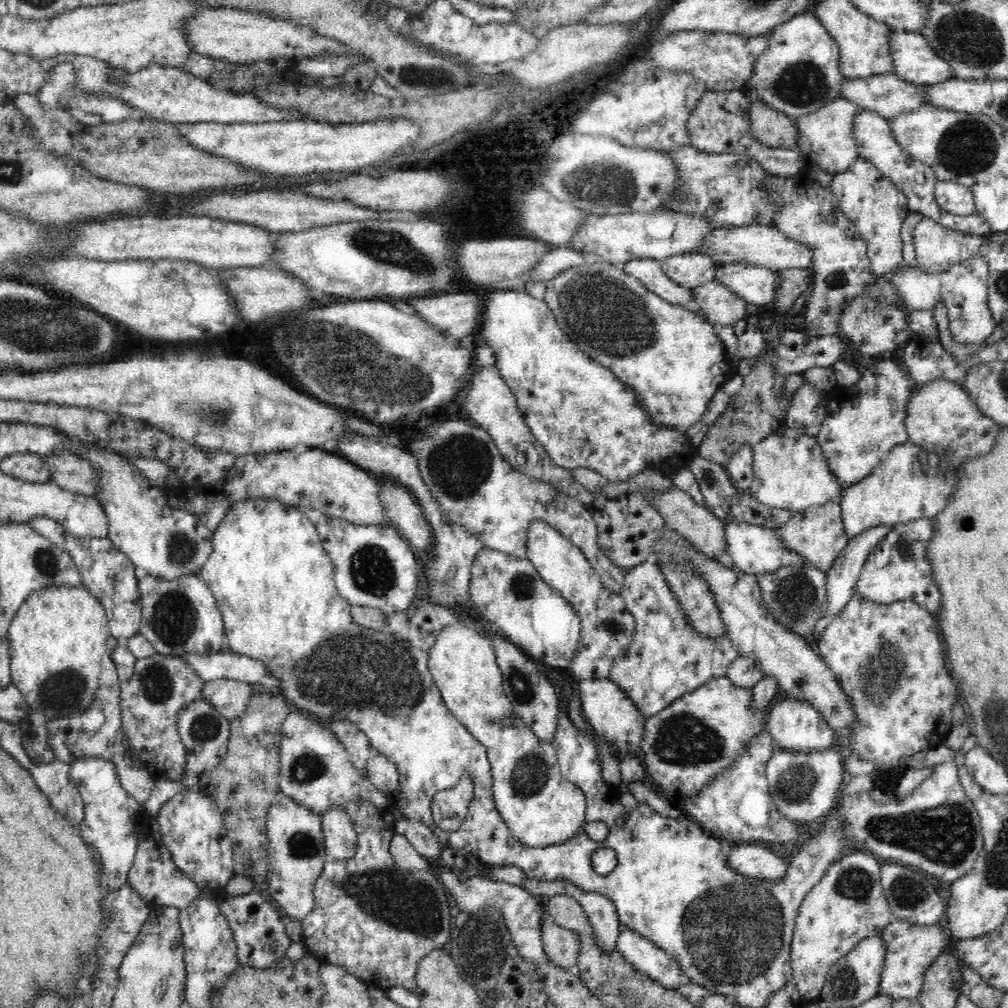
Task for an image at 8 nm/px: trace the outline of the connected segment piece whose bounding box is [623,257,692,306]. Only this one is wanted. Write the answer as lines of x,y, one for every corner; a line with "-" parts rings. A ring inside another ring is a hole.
639,258
624,264
626,273
637,278
650,292
655,292
669,304
688,306
692,300
690,289
682,288
664,274
663,261

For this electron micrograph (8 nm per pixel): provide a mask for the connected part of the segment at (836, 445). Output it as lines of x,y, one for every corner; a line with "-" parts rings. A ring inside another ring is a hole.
886,360
868,368
853,386
838,390
834,397
836,410
830,407
832,412
827,413
816,438
840,494
870,476
872,469
896,444
908,441
904,417
911,391
909,380
896,362

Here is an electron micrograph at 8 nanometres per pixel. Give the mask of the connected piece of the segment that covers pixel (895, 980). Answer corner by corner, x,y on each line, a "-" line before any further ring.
892,915
890,924
882,930
880,937
884,941
885,953
880,971
879,995
892,1001
901,998
918,999
928,967
950,943
942,927
939,924
932,927
916,927

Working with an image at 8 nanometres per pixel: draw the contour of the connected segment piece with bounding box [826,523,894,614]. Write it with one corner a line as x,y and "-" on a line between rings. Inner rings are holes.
880,523
848,541
834,566
827,571
829,583
826,614
837,613
850,600
853,584
860,576
861,568
866,564
872,550
888,536
892,528
892,523

